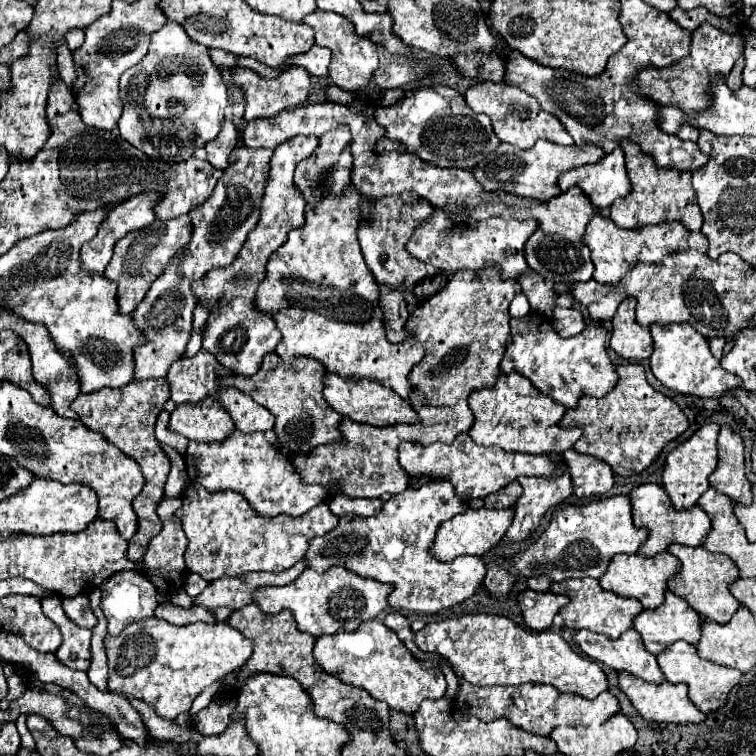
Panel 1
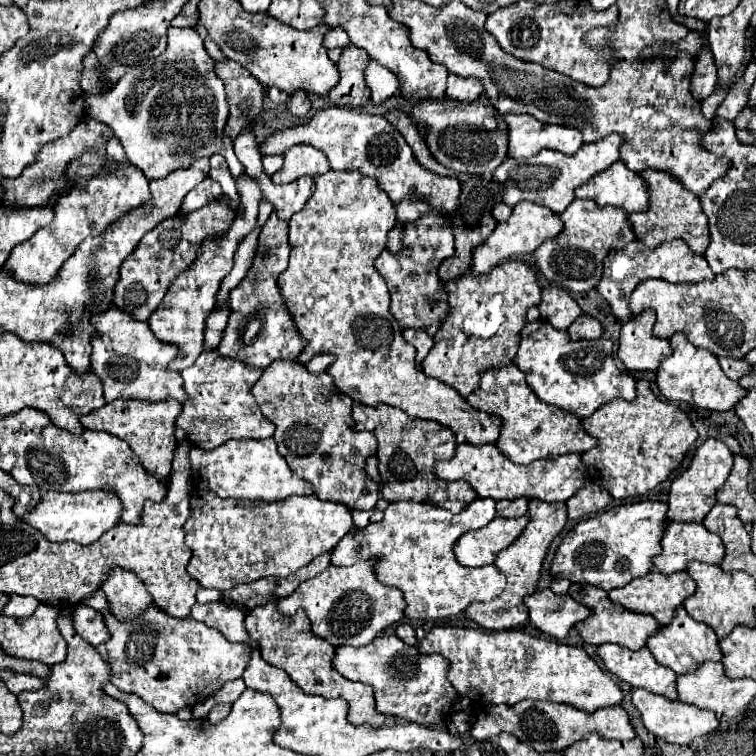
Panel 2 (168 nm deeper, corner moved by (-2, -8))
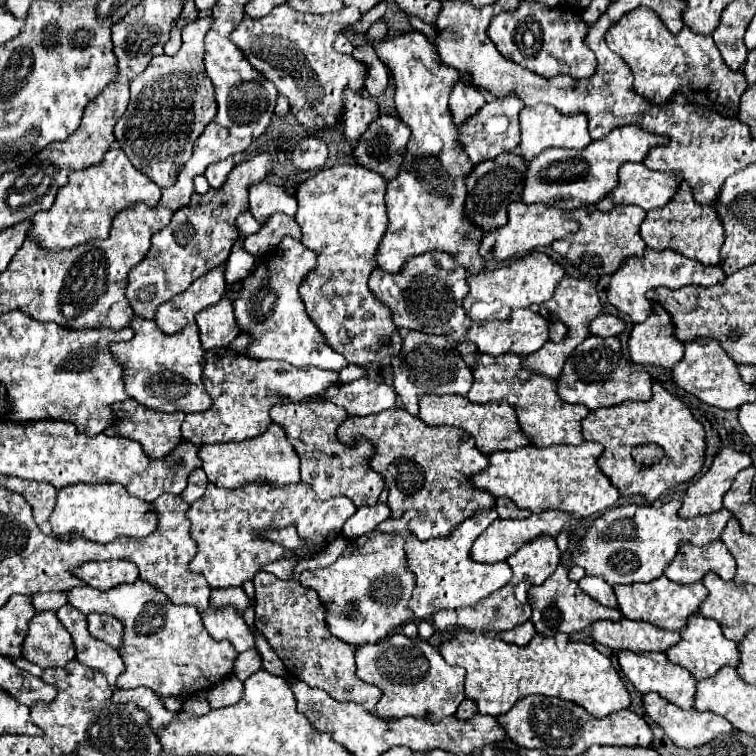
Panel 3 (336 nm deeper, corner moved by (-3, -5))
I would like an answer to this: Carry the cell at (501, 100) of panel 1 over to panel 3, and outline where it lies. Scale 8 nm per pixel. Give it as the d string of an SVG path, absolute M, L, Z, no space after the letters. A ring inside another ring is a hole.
M546 104L526 106L520 112L520 128L522 128L520 148L522 148L522 156L526 156L526 160L532 160L534 156L538 156L546 148L582 150L582 148L586 148L592 142L592 138L588 134L588 118L586 118L586 114L566 116L566 114L558 112L552 106L546 106Z

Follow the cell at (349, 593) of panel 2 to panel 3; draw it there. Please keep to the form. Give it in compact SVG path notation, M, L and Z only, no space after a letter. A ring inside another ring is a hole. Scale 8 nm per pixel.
M372 530L364 536L350 540L346 546L346 552L342 552L342 556L334 564L330 564L326 568L306 570L298 576L298 580L306 588L312 588L318 592L320 600L328 608L326 622L328 622L328 628L334 636L338 636L340 640L354 644L354 646L374 644L374 642L380 642L382 638L386 638L396 626L412 622L414 614L408 608L408 600L414 592L414 574L410 572L410 568L406 564L406 552L404 552L406 538L408 538L408 534Z

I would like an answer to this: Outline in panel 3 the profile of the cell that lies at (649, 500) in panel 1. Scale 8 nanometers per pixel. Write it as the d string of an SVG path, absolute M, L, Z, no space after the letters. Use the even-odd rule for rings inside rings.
M712 542L708 548L696 548L692 544L682 544L678 556L666 568L664 576L670 578L672 582L688 586L694 582L702 582L702 578L708 572L718 574L726 582L734 580L736 562L730 556L724 542Z

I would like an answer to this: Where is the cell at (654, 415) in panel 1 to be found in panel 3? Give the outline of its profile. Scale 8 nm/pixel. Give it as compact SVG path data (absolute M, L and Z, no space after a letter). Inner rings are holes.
M658 382L652 386L652 392L654 396L648 402L624 402L614 408L600 408L582 420L584 438L604 446L604 454L598 458L602 472L622 494L642 494L646 496L648 504L652 504L668 488L692 480L702 470L706 452L704 426L692 416L690 408L680 398L664 390ZM648 442L660 444L666 458L652 468L638 468L630 452L634 446Z

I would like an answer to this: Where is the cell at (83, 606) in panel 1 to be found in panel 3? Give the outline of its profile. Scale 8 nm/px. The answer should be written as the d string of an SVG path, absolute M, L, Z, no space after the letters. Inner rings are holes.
M88 614L88 630L94 638L108 642L114 648L122 646L122 622L106 614Z

